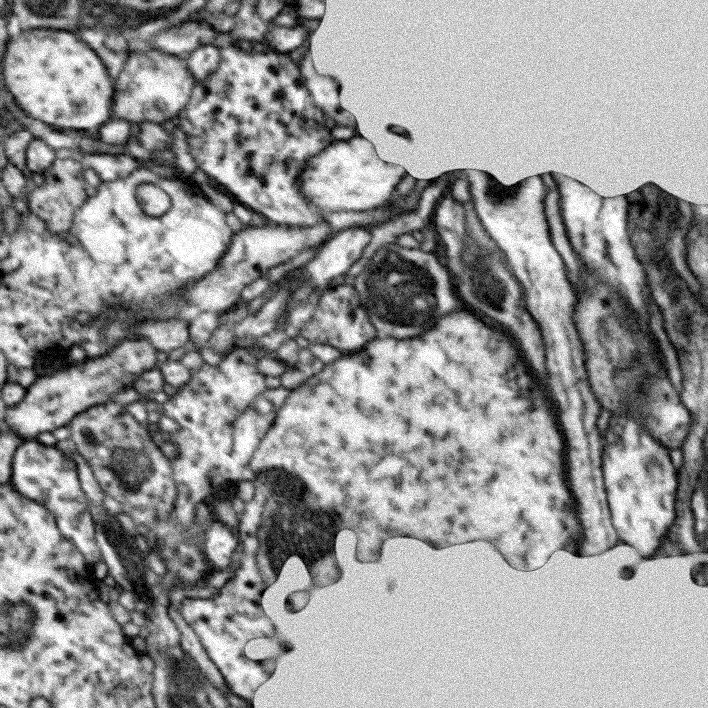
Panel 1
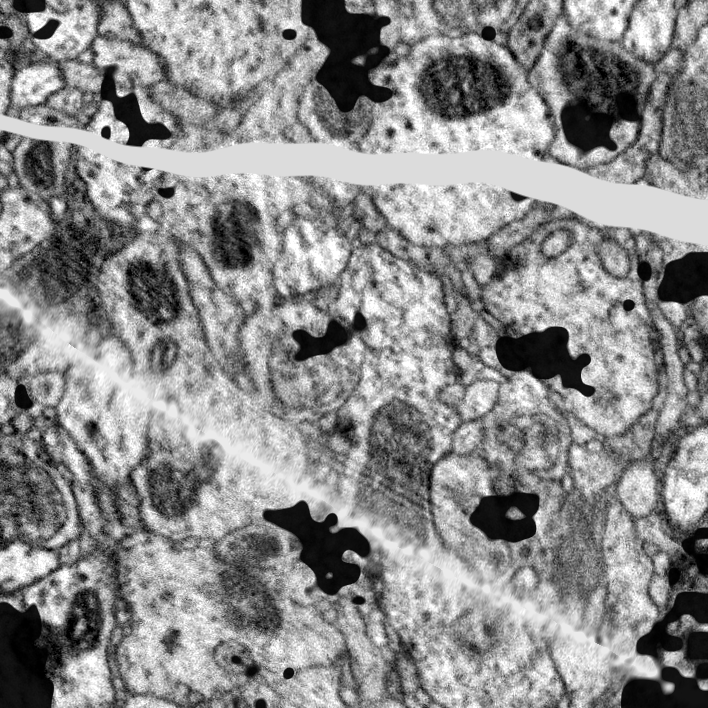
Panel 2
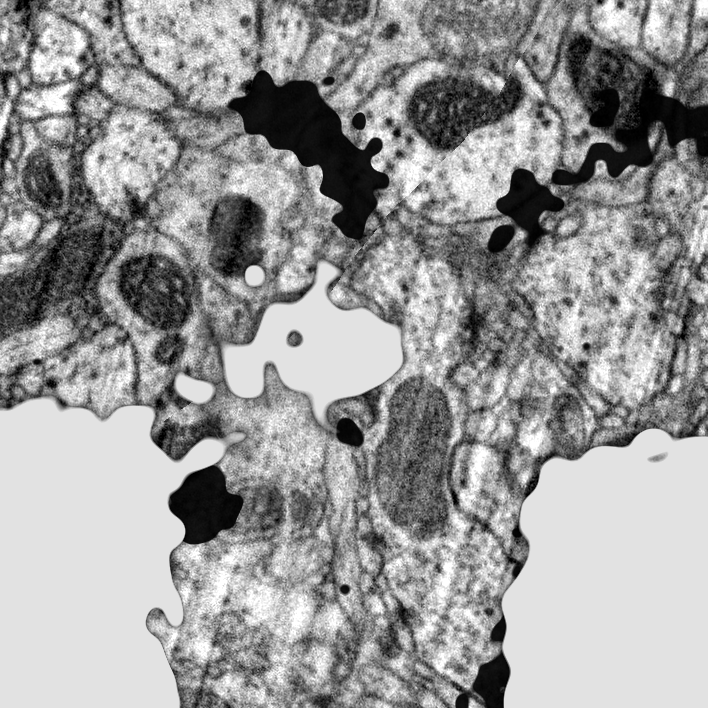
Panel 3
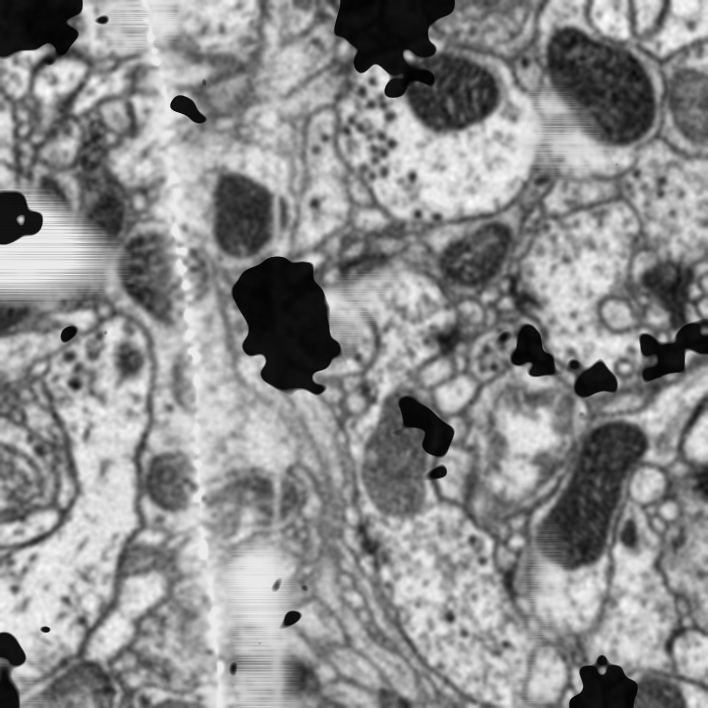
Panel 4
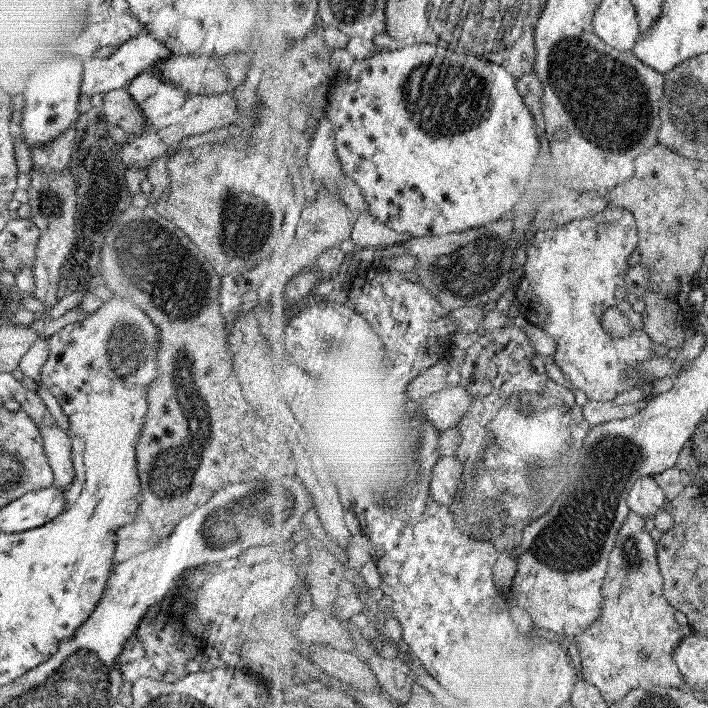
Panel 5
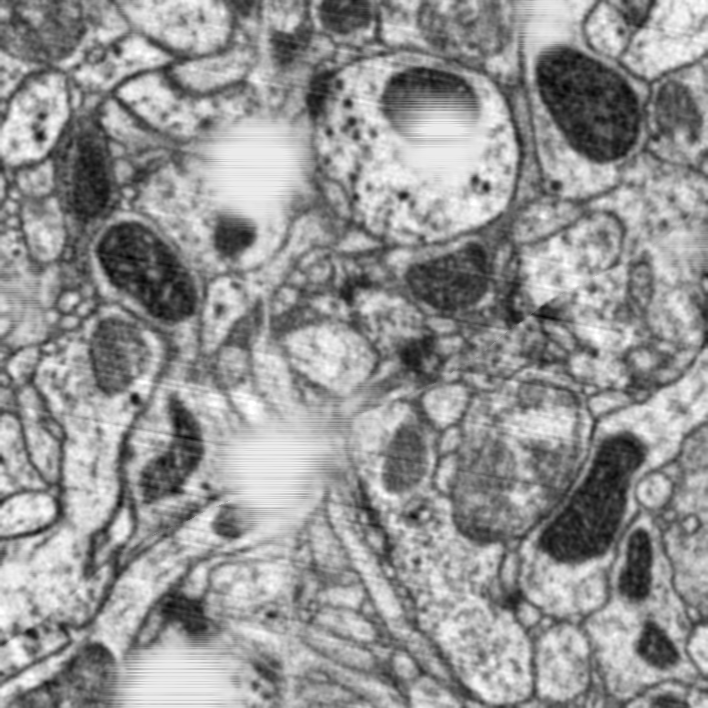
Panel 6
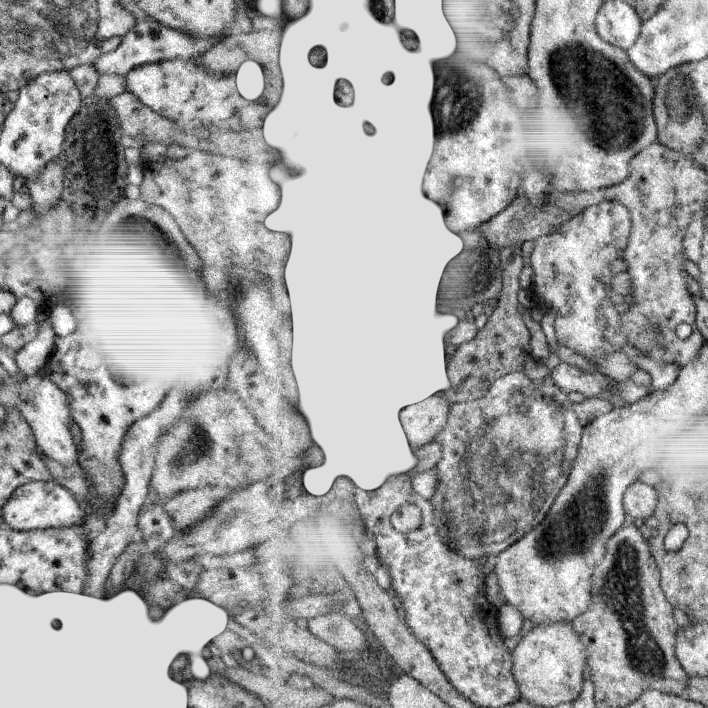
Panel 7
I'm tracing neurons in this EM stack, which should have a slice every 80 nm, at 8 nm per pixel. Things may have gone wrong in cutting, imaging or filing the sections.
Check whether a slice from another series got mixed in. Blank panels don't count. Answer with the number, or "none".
1

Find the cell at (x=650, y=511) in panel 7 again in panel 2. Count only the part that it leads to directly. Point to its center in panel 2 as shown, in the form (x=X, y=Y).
(x=639, y=489)

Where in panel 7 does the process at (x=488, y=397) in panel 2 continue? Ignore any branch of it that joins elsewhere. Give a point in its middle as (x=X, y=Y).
(x=421, y=421)

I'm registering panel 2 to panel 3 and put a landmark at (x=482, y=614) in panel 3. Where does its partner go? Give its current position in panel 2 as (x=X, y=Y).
(x=480, y=646)

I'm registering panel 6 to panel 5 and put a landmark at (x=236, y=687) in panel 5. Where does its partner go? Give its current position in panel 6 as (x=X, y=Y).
(x=247, y=679)

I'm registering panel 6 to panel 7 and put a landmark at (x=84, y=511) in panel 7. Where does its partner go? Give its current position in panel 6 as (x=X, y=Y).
(x=73, y=519)

